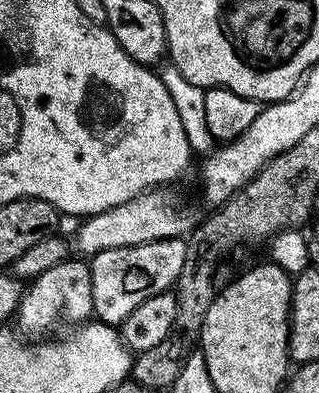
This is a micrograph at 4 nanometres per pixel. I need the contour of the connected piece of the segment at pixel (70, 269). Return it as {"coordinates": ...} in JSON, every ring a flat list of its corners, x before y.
{"coordinates":[[67,259,56,263,49,271,44,271,44,275,35,277,33,281,25,286,22,294,22,301,18,304,16,314,17,328,23,334,42,333,45,329,50,329,53,325,70,325,66,327,77,327,83,323,89,322,94,317,94,304,92,303,92,275,90,274,89,264,85,260,74,261]]}

